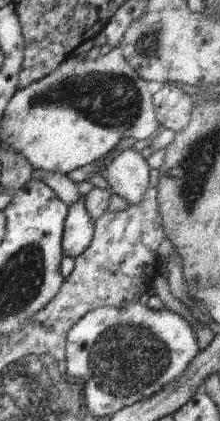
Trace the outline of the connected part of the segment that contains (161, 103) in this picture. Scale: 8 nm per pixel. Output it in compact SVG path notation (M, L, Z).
M164 85L152 95L154 113L159 125L180 133L190 123L191 113L195 104L192 96L172 85Z

